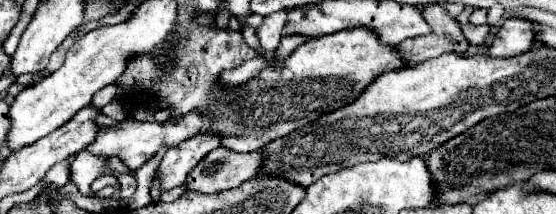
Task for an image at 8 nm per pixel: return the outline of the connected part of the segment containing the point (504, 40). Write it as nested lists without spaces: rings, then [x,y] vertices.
[[[512,16],[496,32],[496,36],[488,48],[488,54],[500,56],[500,58],[516,56],[516,54],[532,48],[532,40],[534,40],[532,22]]]

